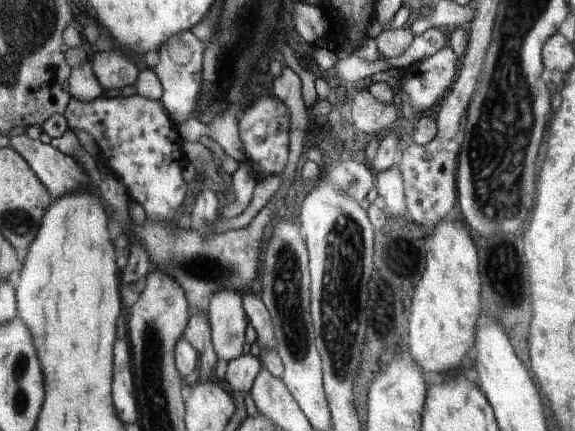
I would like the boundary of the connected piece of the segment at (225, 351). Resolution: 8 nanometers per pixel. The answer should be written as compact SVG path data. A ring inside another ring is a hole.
M220 290L216 296L212 296L208 305L208 318L212 348L214 348L217 360L223 359L229 363L240 358L242 348L244 348L244 330L248 326L246 311L242 308L240 294L234 290Z

